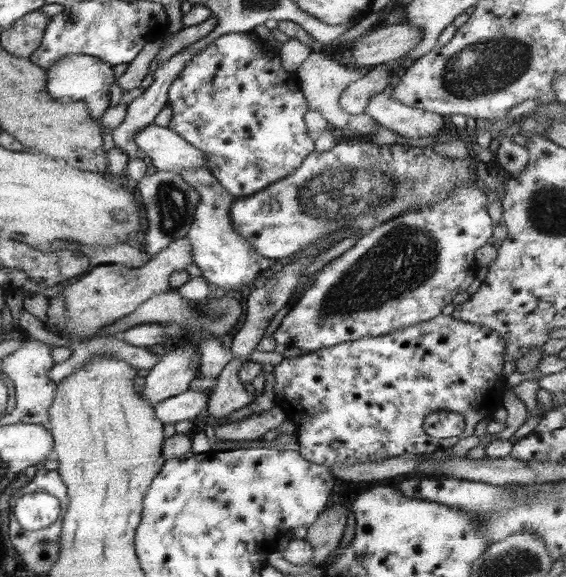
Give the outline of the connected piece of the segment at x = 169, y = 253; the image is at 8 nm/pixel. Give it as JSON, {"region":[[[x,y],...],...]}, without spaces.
{"region":[[[187,238],[171,242],[165,250],[155,254],[147,264],[139,268],[125,265],[99,265],[91,268],[77,282],[69,282],[57,296],[48,299],[47,321],[44,328],[55,330],[61,337],[86,340],[103,326],[113,324],[115,320],[131,314],[141,303],[149,298],[171,289],[171,273],[185,269],[193,262],[191,244]]]}

